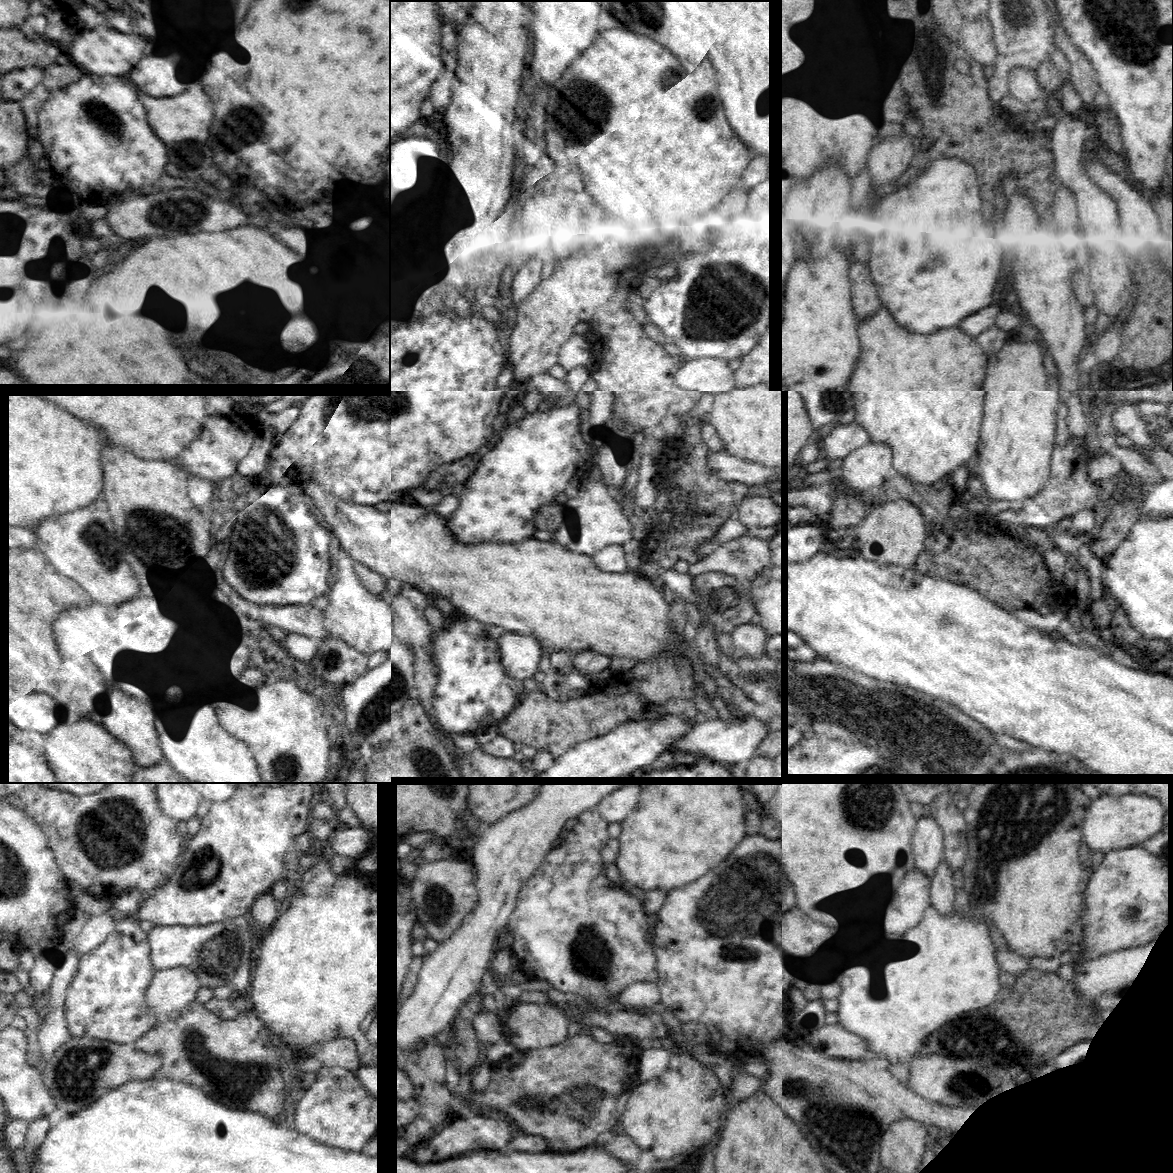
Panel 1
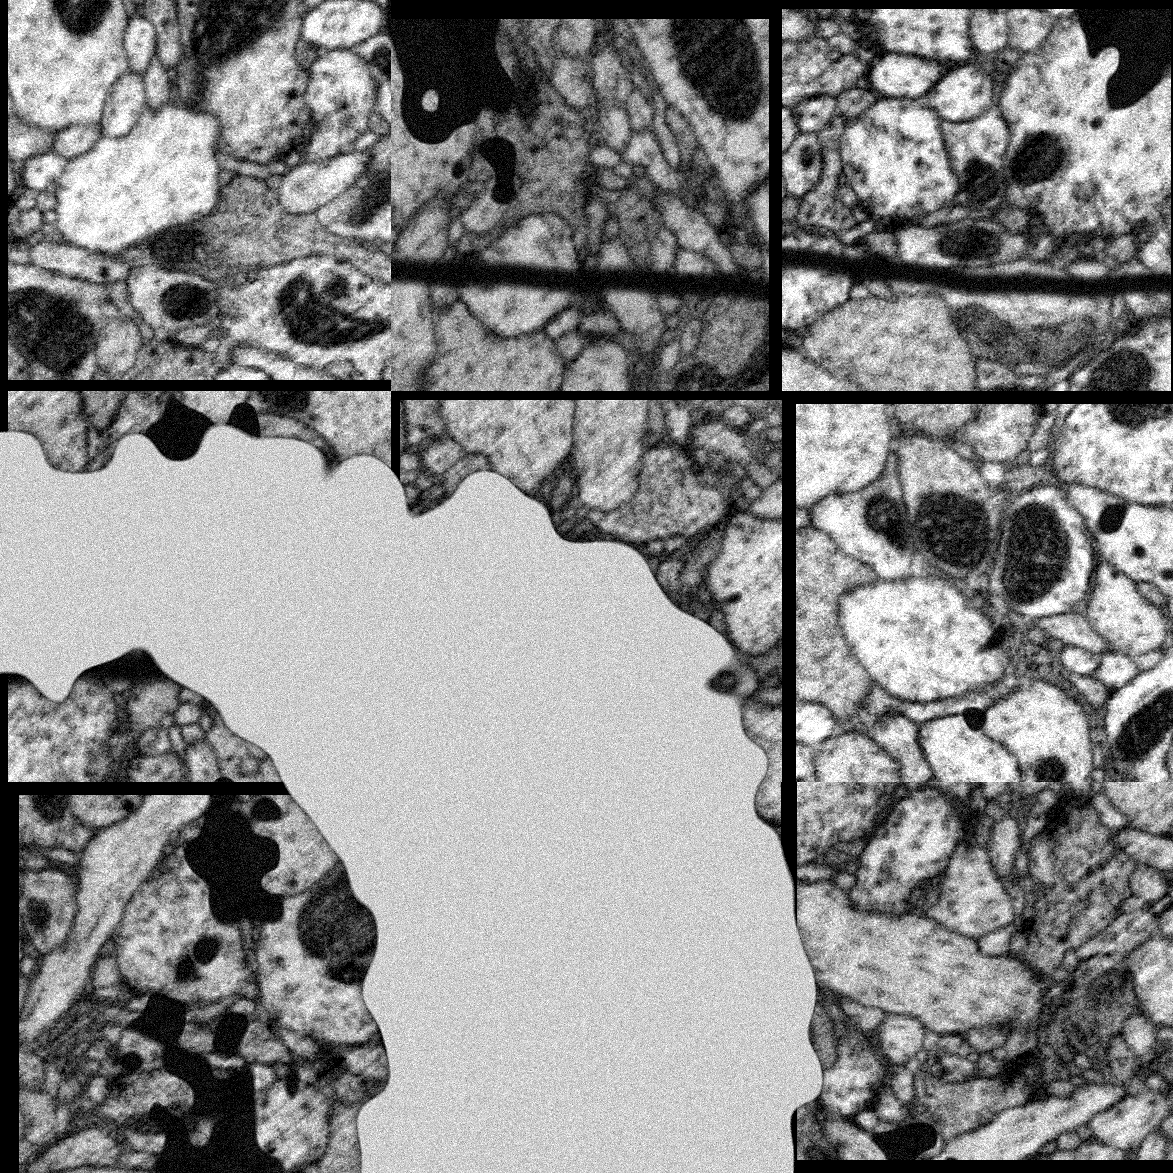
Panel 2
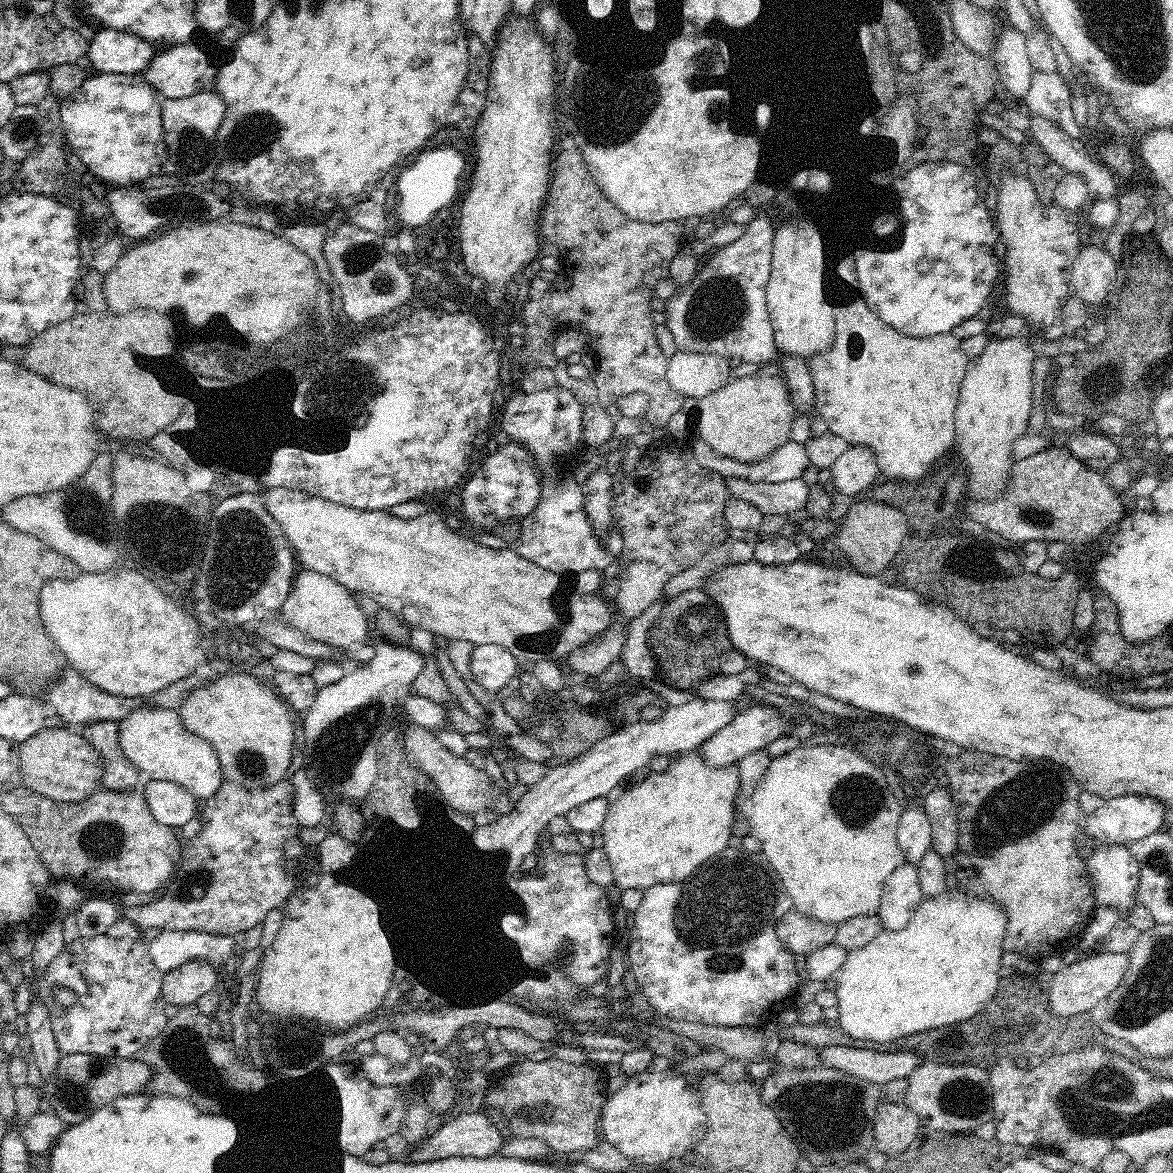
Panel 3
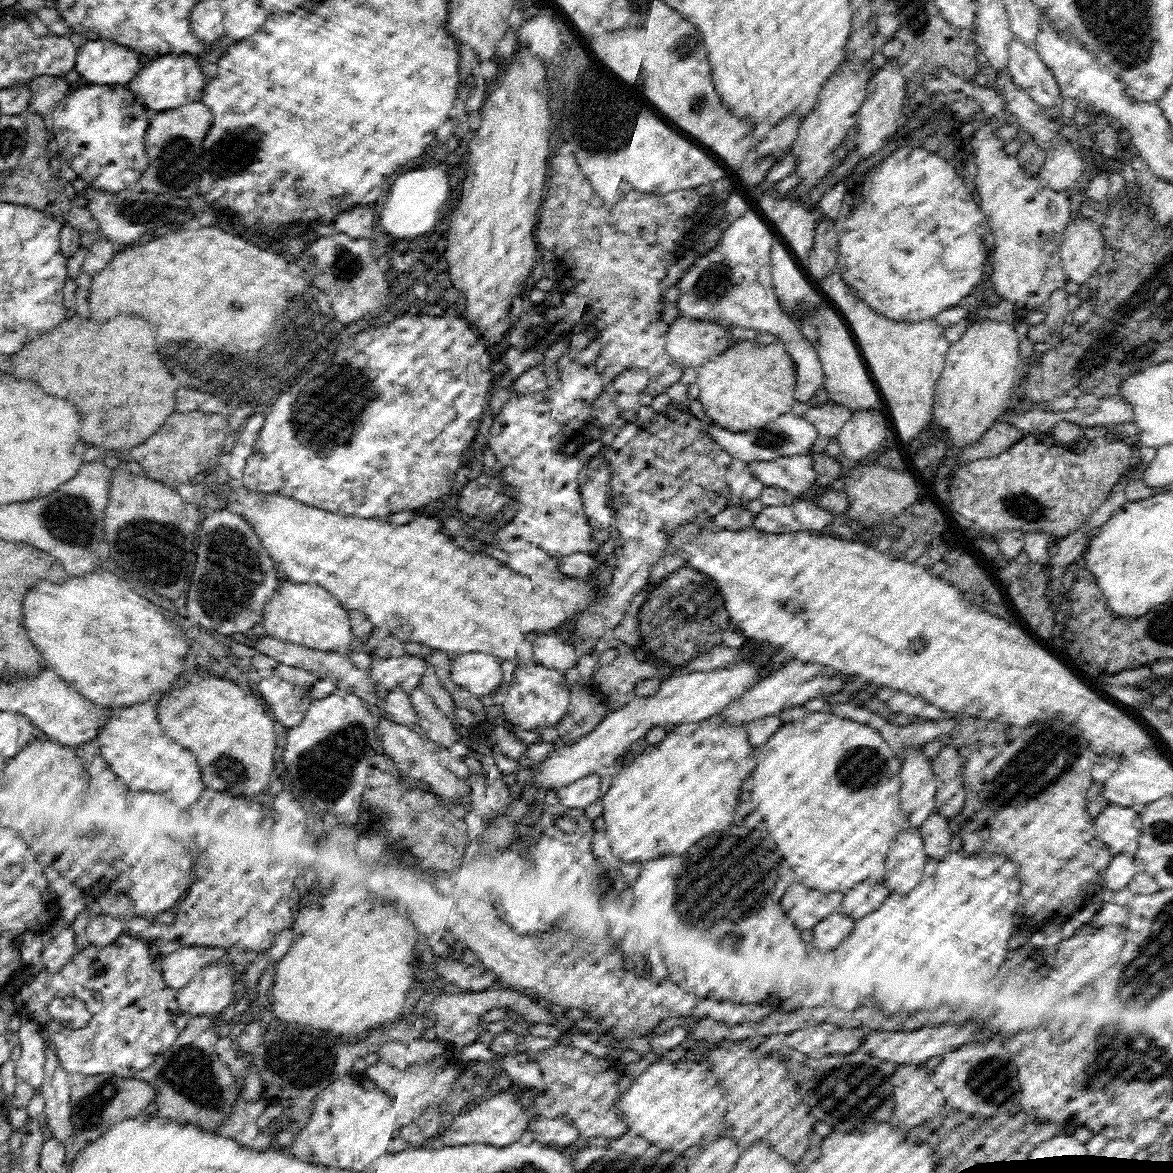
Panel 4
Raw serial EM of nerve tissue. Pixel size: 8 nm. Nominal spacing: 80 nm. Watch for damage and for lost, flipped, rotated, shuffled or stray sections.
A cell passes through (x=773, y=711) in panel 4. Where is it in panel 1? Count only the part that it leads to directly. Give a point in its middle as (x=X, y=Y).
(x=726, y=743)

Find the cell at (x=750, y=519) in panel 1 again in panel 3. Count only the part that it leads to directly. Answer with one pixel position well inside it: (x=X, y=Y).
(x=742, y=516)

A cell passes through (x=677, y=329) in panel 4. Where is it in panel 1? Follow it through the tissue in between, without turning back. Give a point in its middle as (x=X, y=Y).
(x=703, y=379)

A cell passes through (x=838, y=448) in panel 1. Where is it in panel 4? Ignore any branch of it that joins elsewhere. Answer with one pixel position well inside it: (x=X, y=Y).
(x=829, y=420)

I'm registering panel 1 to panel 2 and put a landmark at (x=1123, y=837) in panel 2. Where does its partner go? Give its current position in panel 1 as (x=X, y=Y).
(x=735, y=464)

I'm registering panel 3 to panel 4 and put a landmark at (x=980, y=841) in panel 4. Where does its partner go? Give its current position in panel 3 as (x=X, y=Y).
(x=976, y=869)

